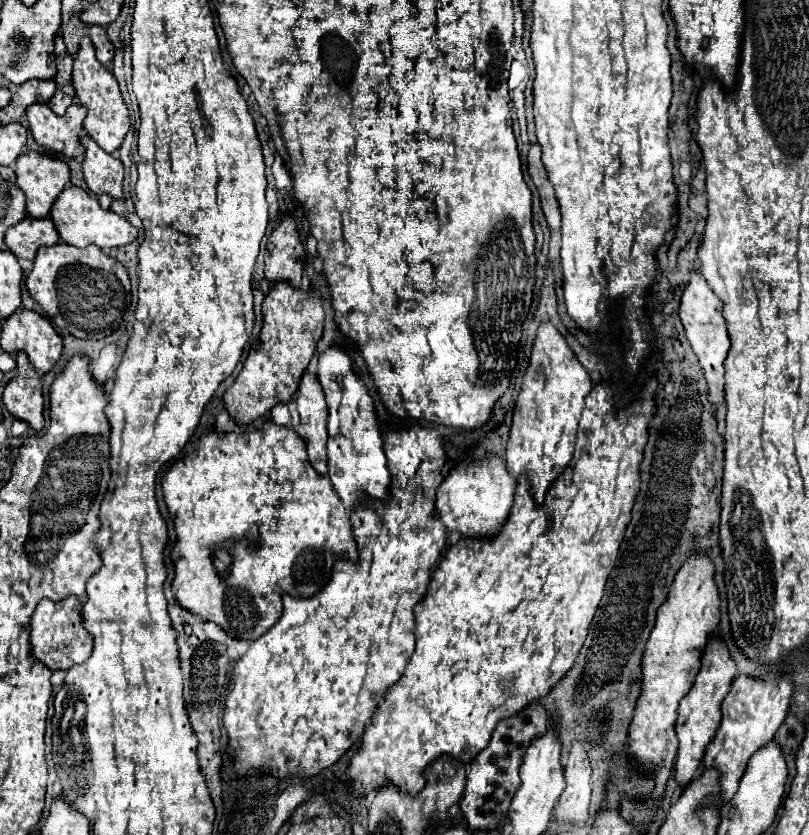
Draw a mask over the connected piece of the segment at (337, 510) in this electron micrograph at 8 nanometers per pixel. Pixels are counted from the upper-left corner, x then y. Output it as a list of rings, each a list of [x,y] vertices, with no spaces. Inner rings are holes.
[[[270,419],[262,425],[262,429],[256,429],[254,433],[218,433],[216,429],[206,431],[200,437],[198,449],[194,453],[188,453],[186,457],[174,461],[170,465],[170,469],[162,475],[162,491],[164,491],[164,501],[170,513],[170,519],[174,523],[174,533],[176,533],[176,541],[172,547],[172,561],[174,561],[174,581],[172,581],[172,593],[176,595],[178,603],[188,609],[194,615],[200,615],[206,621],[214,621],[218,623],[226,633],[230,633],[232,637],[240,637],[240,639],[258,639],[260,635],[264,635],[264,631],[268,631],[282,613],[282,593],[286,591],[288,595],[294,597],[308,597],[314,595],[320,587],[324,587],[324,583],[328,583],[330,575],[332,575],[332,565],[338,559],[352,559],[356,561],[358,553],[356,553],[356,541],[352,537],[352,527],[350,527],[350,519],[346,513],[344,503],[338,499],[330,479],[326,475],[320,475],[314,471],[312,465],[308,465],[308,455],[306,455],[306,443],[300,435],[296,435],[292,429],[284,427],[284,425],[274,425]]]

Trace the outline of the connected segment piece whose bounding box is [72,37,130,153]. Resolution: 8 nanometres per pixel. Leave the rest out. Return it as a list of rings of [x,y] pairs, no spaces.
[[[84,37],[80,41],[80,49],[74,57],[74,71],[72,71],[72,81],[74,81],[74,89],[76,89],[76,97],[80,99],[80,103],[88,109],[88,115],[84,119],[84,131],[104,149],[114,153],[128,129],[130,129],[130,117],[128,117],[128,107],[120,95],[118,89],[118,81],[116,77],[96,59],[96,51],[94,45],[88,37]]]

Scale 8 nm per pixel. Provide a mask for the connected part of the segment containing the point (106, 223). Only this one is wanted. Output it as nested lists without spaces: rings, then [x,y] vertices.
[[[66,187],[58,199],[52,205],[50,217],[56,225],[56,231],[60,235],[60,241],[74,245],[74,247],[88,247],[90,243],[98,245],[100,249],[112,249],[112,247],[120,247],[120,245],[128,245],[138,237],[138,229],[132,227],[126,219],[122,219],[120,215],[116,215],[114,211],[106,211],[100,207],[98,197],[92,197],[90,193],[86,193],[80,187]]]

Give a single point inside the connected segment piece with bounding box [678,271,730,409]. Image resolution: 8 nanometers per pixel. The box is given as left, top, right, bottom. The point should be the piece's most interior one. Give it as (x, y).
(700, 311)

